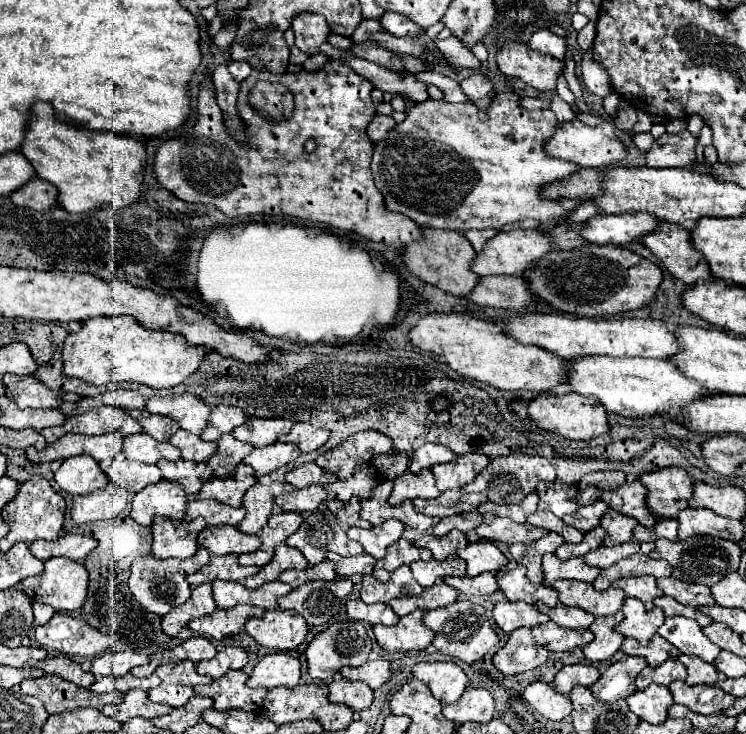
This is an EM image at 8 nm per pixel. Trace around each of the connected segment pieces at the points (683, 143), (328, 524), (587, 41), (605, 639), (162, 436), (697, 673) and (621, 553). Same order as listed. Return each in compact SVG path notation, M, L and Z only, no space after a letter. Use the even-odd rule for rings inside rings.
M684 130L680 134L668 134L666 132L648 150L648 154L646 154L646 166L652 166L652 168L680 168L680 166L688 168L688 162L692 162L692 158L696 158L696 152L694 152L696 144L698 144L698 136L690 134L688 130Z
M308 514L298 532L294 532L286 544L298 548L310 566L320 564L326 558L326 552L336 552L340 556L362 554L364 548L358 542L352 542L344 528L328 520L324 514Z
M590 21L577 35L579 46L584 50L591 48L596 35L596 23Z
M616 612L614 616L606 616L606 618L596 618L594 624L590 626L590 632L594 634L594 640L590 644L584 646L584 656L590 662L596 660L608 660L624 642L624 636L620 632L616 632L618 622L624 618L622 612Z
M132 410L130 412L144 428L146 434L150 434L152 438L156 438L158 442L168 442L168 438L180 428L176 426L176 422L172 422L172 418L164 418L160 414L150 414L148 410Z
M684 654L678 660L688 668L686 684L696 686L696 684L716 684L718 682L718 670L714 664L704 662L698 656L684 656Z
M626 542L616 546L600 546L584 556L584 562L598 568L608 568L616 564L622 558L628 558L632 554L650 554L654 542Z

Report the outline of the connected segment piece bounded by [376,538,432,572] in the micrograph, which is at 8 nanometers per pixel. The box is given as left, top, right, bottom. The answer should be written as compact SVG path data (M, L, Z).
M400 538L392 546L388 546L386 556L376 562L376 568L384 568L388 572L394 572L402 564L412 564L416 560L432 560L432 552L428 548L418 548L412 542Z

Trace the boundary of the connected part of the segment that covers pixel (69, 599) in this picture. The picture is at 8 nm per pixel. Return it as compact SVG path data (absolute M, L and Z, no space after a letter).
M50 558L44 562L42 574L28 576L20 584L32 602L50 604L58 612L72 612L86 602L88 570L68 558Z

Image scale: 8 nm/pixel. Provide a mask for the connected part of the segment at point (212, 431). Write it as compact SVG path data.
M216 406L212 408L212 416L208 420L208 426L202 430L200 438L214 440L220 438L226 432L232 432L236 426L242 426L248 420L248 414L238 406Z

